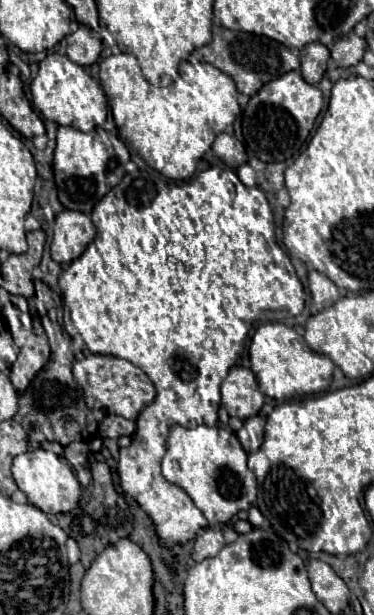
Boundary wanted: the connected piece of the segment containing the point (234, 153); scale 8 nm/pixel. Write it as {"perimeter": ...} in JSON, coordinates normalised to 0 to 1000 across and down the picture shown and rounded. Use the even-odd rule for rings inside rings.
{"perimeter":[[[586,218],[570,231],[570,247],[580,257],[591,257],[612,273],[639,273],[650,263],[660,263],[660,250],[650,234],[612,221],[612,218]]]}

